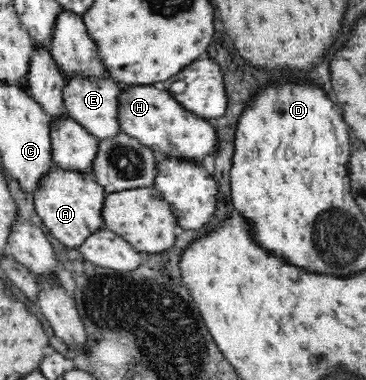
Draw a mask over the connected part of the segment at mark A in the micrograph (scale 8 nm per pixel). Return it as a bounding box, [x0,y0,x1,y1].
[33,162,106,247]

